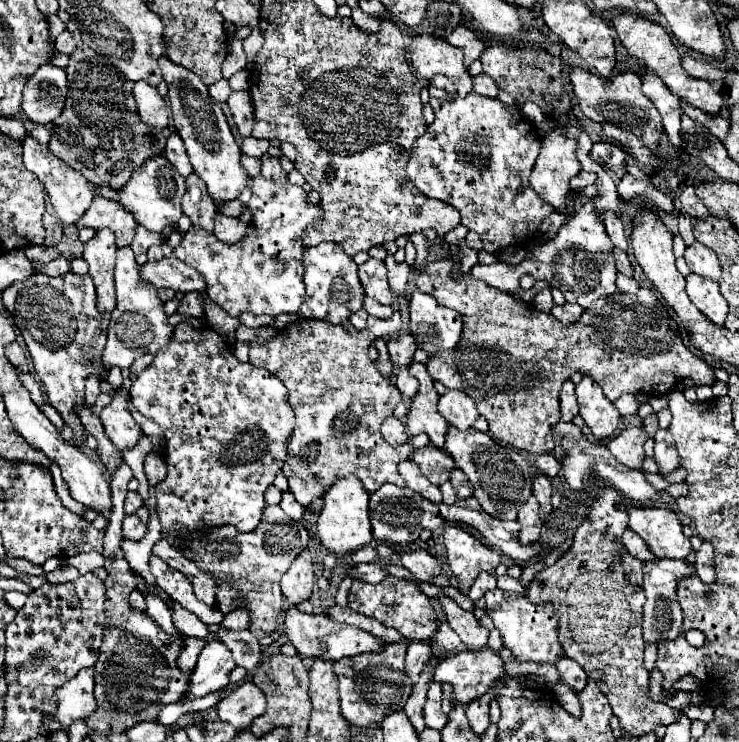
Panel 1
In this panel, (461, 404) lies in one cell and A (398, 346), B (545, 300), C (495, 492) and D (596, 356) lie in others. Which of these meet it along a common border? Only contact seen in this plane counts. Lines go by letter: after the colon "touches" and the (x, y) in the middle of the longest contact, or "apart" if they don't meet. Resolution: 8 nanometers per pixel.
A: apart
B: apart
C: touches (460, 429)
D: touches (469, 397)

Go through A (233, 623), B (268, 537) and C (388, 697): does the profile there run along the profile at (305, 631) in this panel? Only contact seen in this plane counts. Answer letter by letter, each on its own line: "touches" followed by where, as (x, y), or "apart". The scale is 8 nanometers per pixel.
A: apart
B: touches (281, 615)
C: touches (362, 653)

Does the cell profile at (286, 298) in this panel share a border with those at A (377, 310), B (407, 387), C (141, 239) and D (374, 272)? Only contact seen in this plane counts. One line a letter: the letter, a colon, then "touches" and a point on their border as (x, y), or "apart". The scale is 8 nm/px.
A: apart
B: apart
C: touches (155, 245)
D: apart

